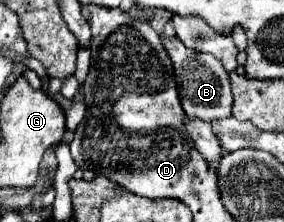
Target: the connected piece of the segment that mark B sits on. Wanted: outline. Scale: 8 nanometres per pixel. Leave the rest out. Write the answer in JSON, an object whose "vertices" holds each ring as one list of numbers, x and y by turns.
{"vertices":[[161,36,161,42,163,42,163,48,167,50,171,64,173,64,175,80,179,86,179,98,181,98,181,106,183,106,185,114,189,118,199,118,203,122,229,118,231,106,233,106,229,74,219,64,219,60,215,60,211,54,203,54,203,52,195,52,195,50,187,48,179,38]]}

